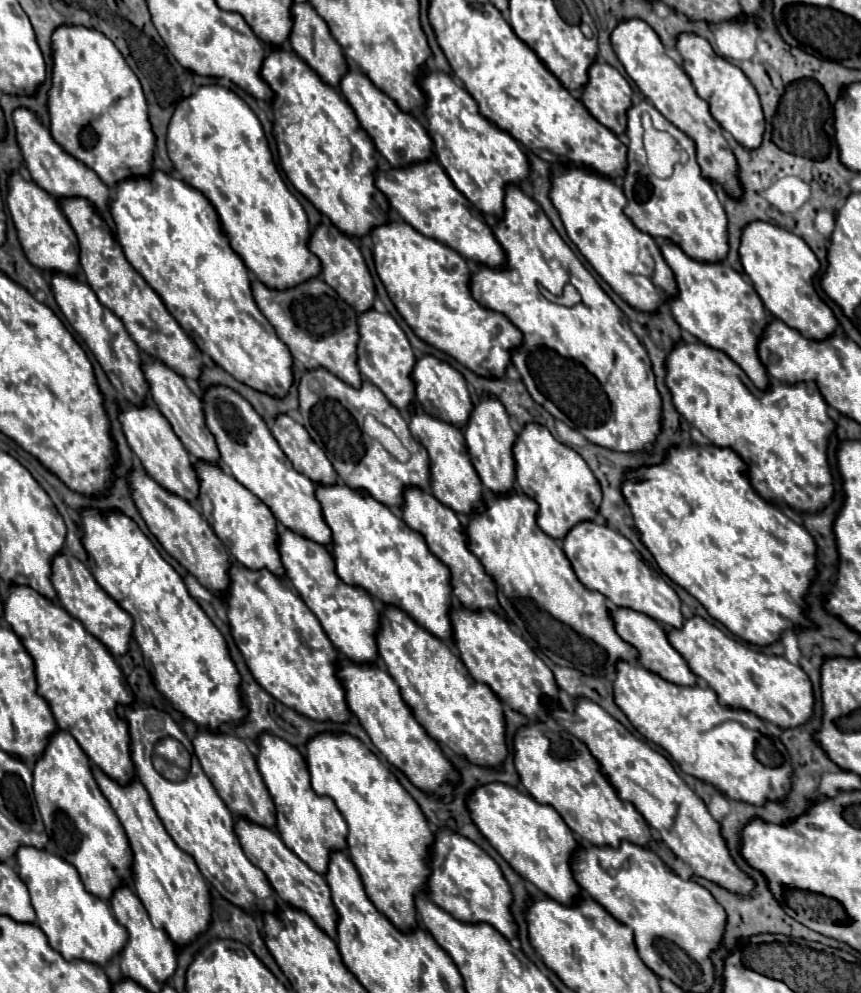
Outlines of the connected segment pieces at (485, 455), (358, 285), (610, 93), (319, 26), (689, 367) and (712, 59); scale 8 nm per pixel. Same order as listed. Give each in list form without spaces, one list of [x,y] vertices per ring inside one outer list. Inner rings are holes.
[[[482,397],[474,407],[470,421],[464,429],[466,445],[470,451],[470,459],[474,469],[478,471],[484,487],[496,495],[506,495],[514,491],[514,453],[512,447],[516,443],[516,433],[510,427],[510,417],[504,405],[496,397]]]
[[[322,223],[314,229],[314,233],[310,237],[310,251],[322,261],[322,279],[334,291],[338,291],[338,295],[342,295],[342,299],[346,303],[350,303],[358,313],[366,313],[374,307],[374,299],[376,299],[374,279],[364,263],[360,249],[354,245],[354,241],[348,235],[340,233],[330,223]]]
[[[596,61],[582,89],[582,103],[604,127],[622,135],[626,131],[626,111],[632,105],[632,87],[612,65]]]
[[[294,3],[292,7],[292,15],[294,15],[294,29],[290,35],[290,45],[292,49],[298,53],[298,57],[330,87],[338,89],[340,79],[346,75],[348,71],[348,63],[346,57],[342,55],[342,47],[336,43],[336,39],[330,35],[330,29],[326,27],[326,21],[312,9],[312,5],[300,5]]]
[[[680,343],[666,361],[668,375],[666,385],[672,391],[676,409],[714,445],[734,449],[748,465],[750,483],[756,493],[772,505],[788,505],[794,511],[818,513],[834,497],[834,477],[828,465],[828,439],[836,431],[836,423],[828,415],[828,405],[816,383],[796,385],[770,385],[768,391],[758,391],[746,373],[722,351],[706,347],[702,343]]]
[[[682,33],[678,37],[676,49],[684,59],[684,71],[692,79],[696,93],[710,105],[710,113],[720,123],[720,127],[726,129],[738,145],[746,149],[758,149],[762,145],[766,119],[762,113],[758,93],[748,81],[748,77],[742,73],[742,69],[734,67],[730,61],[716,55],[710,43],[694,33]]]

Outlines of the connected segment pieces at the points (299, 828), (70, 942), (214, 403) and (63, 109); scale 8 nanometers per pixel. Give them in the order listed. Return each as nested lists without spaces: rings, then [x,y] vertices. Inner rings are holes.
[[[262,735],[258,739],[258,769],[262,773],[262,779],[274,799],[276,811],[278,811],[278,835],[284,841],[284,845],[294,851],[312,871],[326,875],[328,861],[334,851],[346,849],[346,821],[342,815],[338,815],[338,809],[334,807],[332,799],[320,797],[314,793],[310,785],[310,773],[306,767],[304,757],[296,747],[282,741],[274,735]]]
[[[20,847],[16,863],[20,879],[30,891],[36,925],[48,937],[50,947],[54,947],[66,961],[80,959],[104,967],[110,959],[122,953],[122,947],[128,941],[126,931],[122,931],[122,925],[114,919],[108,903],[84,889],[78,871],[70,863],[36,847]]]
[[[216,385],[210,387],[204,395],[204,413],[206,425],[216,437],[224,469],[240,485],[252,491],[286,529],[318,545],[332,545],[330,527],[326,527],[326,521],[322,519],[322,507],[318,507],[318,499],[314,499],[316,485],[292,467],[278,441],[272,437],[268,425],[254,411],[254,407],[236,391]]]
[[[60,27],[52,35],[54,73],[48,95],[50,131],[56,143],[74,159],[90,167],[108,187],[130,177],[148,177],[156,137],[148,121],[142,85],[134,71],[100,31]]]

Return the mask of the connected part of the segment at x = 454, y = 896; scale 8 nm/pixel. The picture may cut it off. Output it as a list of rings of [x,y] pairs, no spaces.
[[[438,831],[432,845],[430,867],[432,875],[428,881],[428,897],[440,909],[448,911],[454,919],[462,923],[488,923],[508,941],[518,935],[518,925],[514,923],[510,913],[510,905],[514,899],[510,885],[496,861],[476,843],[452,831]]]

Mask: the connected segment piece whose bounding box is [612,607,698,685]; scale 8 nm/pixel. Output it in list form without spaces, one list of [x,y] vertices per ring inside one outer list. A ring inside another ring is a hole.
[[[616,609],[612,611],[614,617],[614,625],[616,625],[616,633],[630,645],[634,645],[640,653],[638,663],[642,667],[646,667],[648,671],[660,675],[662,679],[670,679],[670,683],[678,683],[678,685],[696,685],[698,677],[692,673],[692,669],[688,667],[688,663],[684,661],[684,657],[670,645],[666,631],[648,615],[632,611],[632,609]]]

